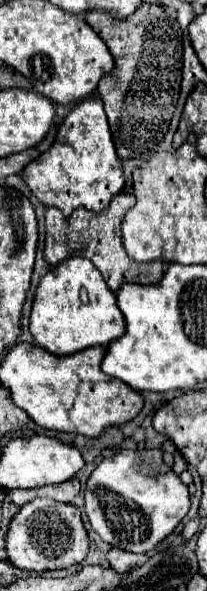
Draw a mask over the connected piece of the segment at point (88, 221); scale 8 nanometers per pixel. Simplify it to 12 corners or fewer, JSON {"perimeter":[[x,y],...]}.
{"perimeter":[[133,194],[105,212],[47,208],[45,260],[89,258],[111,292],[157,284],[165,264],[137,264],[121,244]]}

